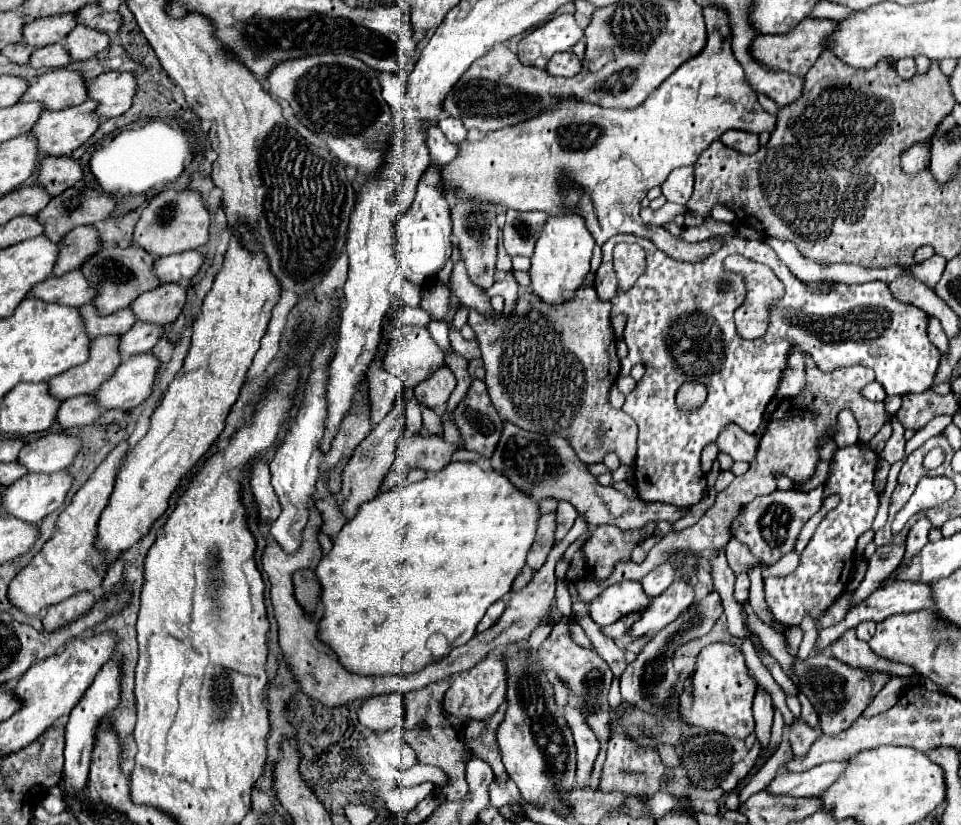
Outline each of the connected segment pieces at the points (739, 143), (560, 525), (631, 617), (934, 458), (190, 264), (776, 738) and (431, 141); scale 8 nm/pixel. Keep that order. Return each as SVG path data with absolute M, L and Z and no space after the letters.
M724 132L720 142L742 154L754 154L760 148L758 134L752 134L752 132Z
M558 502L558 508L556 508L556 532L554 532L556 542L560 542L570 532L576 516L578 516L578 512L574 512L572 504Z
M632 612L617 622L610 624L610 626L602 626L602 634L606 632L608 638L620 638L620 636L626 636L626 628L630 628L630 624L634 624L634 620L638 620L638 612Z
M932 448L926 456L924 456L924 466L926 470L934 470L938 468L938 464L944 462L944 450L942 448Z
M186 250L180 254L156 258L154 272L160 278L160 282L178 282L188 286L190 278L198 272L202 264L204 264L204 254L200 250Z
M776 709L774 711L773 725L771 729L771 738L766 750L777 749L782 742L783 728L785 726L784 718L781 712Z
M426 122L424 124L424 130L426 130L426 146L430 150L430 158L434 162L440 162L440 164L448 164L454 156L456 156L456 146L450 144L446 140L446 136L442 136L442 130L438 128L438 124L430 124Z

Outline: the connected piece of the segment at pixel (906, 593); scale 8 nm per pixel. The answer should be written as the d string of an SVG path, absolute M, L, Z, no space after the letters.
M888 584L886 588L878 588L876 592L872 592L866 600L862 600L860 604L852 606L850 612L834 626L824 628L818 632L818 640L816 640L816 650L822 652L826 650L830 644L834 644L836 640L840 640L844 636L844 632L854 630L858 624L862 622L880 622L890 614L902 614L902 612L916 612L916 610L928 610L932 608L932 596L930 596L930 584Z

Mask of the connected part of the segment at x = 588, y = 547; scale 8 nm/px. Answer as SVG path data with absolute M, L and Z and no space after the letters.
M604 524L602 528L594 528L592 538L582 546L582 550L584 550L584 554L586 554L586 576L588 576L590 580L604 582L604 580L612 574L614 566L616 566L620 560L630 560L632 548L634 548L636 544L644 542L646 536L650 536L654 528L656 528L656 524L650 524L650 528L644 528L642 532L618 532L618 528L608 526L608 524Z

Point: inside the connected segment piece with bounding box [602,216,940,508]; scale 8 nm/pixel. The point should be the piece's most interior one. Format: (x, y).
(680, 324)

